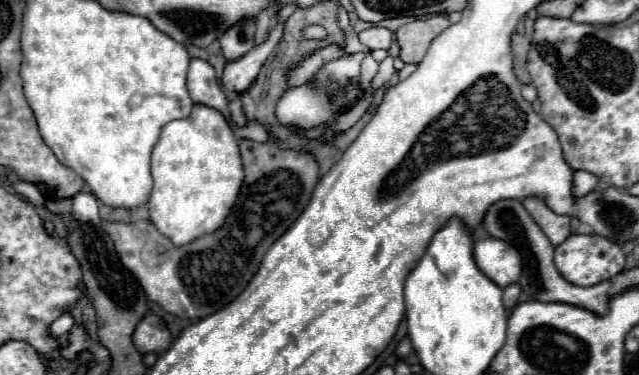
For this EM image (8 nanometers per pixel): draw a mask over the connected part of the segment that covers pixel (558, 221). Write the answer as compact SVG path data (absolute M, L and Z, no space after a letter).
M529 196L523 200L523 206L533 216L533 220L541 226L541 230L545 232L545 236L551 240L553 246L559 246L571 234L569 216L555 214L541 198Z

